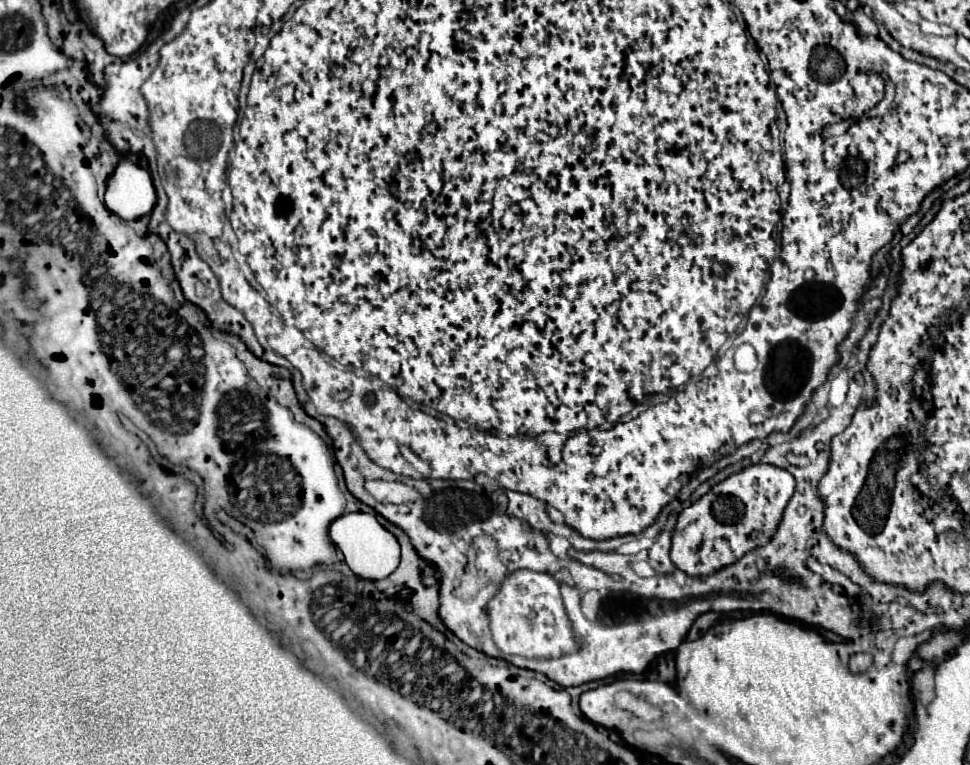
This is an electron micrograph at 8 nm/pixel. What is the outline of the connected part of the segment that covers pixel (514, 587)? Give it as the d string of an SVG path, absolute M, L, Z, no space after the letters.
M528 569L510 573L496 597L490 601L488 613L494 643L504 653L552 659L574 653L580 647L560 597L560 585L548 573L536 573Z

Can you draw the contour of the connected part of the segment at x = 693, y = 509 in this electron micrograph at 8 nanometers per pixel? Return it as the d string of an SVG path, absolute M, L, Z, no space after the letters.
M756 463L730 475L680 513L672 537L672 563L690 577L706 577L740 561L748 551L766 545L774 537L794 489L794 477L774 465Z

